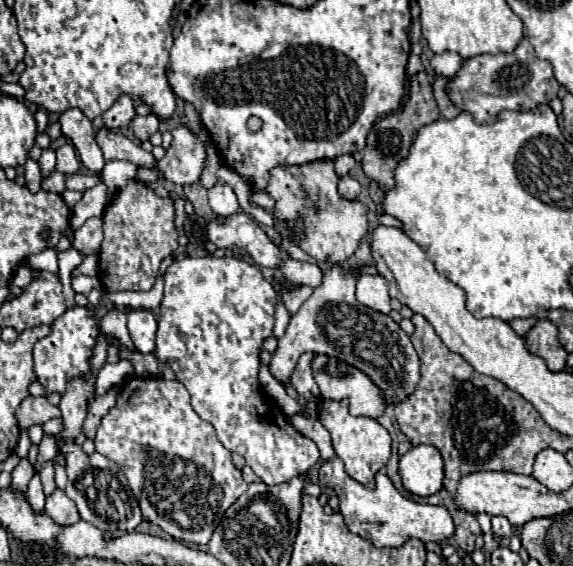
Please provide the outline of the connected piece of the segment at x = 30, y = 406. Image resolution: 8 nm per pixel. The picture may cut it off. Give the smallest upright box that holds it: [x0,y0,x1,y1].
[16,397,61,429]

